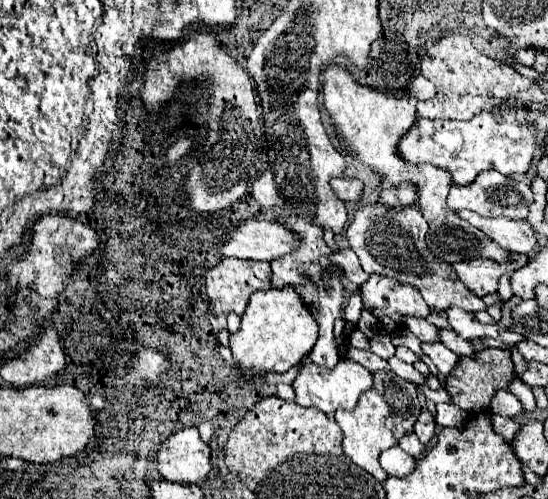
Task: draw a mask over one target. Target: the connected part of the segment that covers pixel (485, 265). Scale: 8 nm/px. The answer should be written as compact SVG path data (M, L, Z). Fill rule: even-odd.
M516 254L514 262L506 262L506 264L498 264L494 260L484 260L484 258L474 258L466 262L456 262L454 270L472 294L476 294L478 298L484 298L486 294L492 294L498 290L498 278L502 274L518 270L522 264L526 264L526 260L528 256L524 254Z

